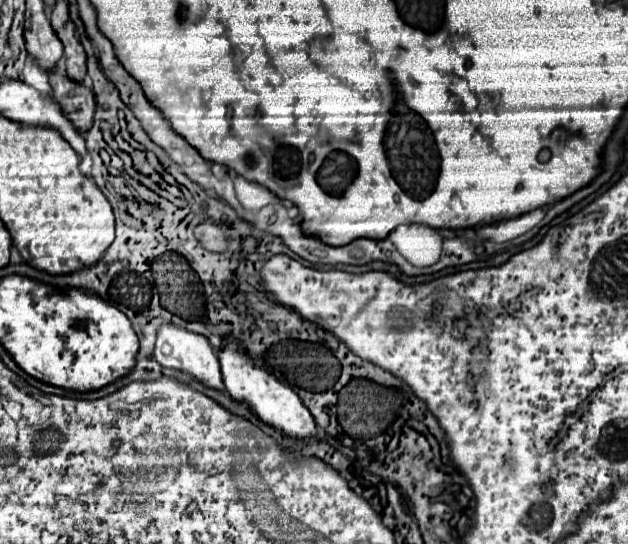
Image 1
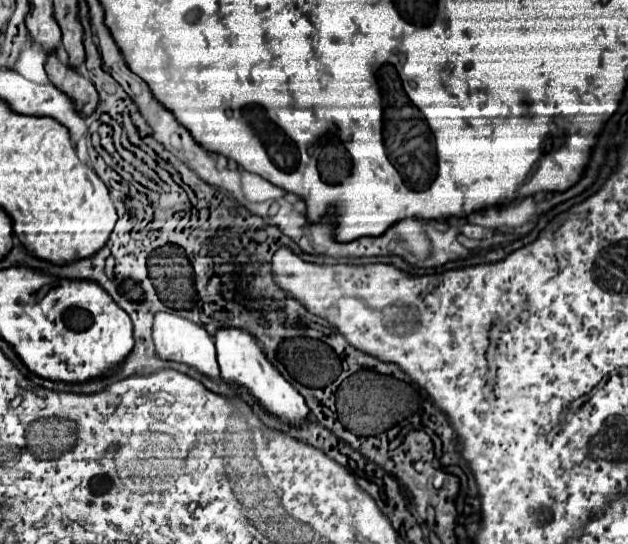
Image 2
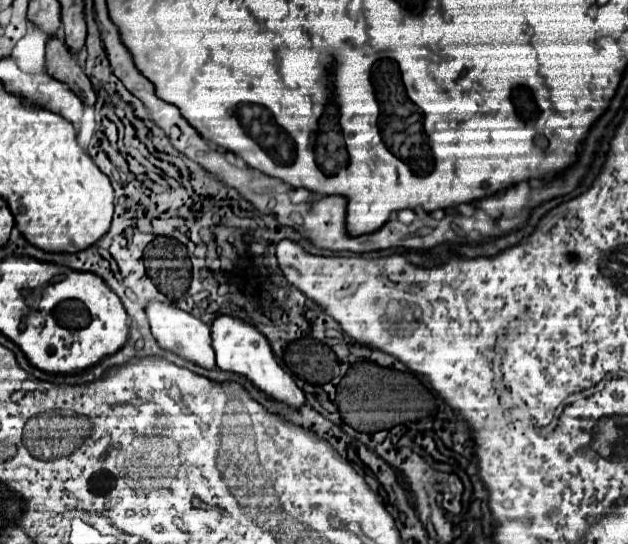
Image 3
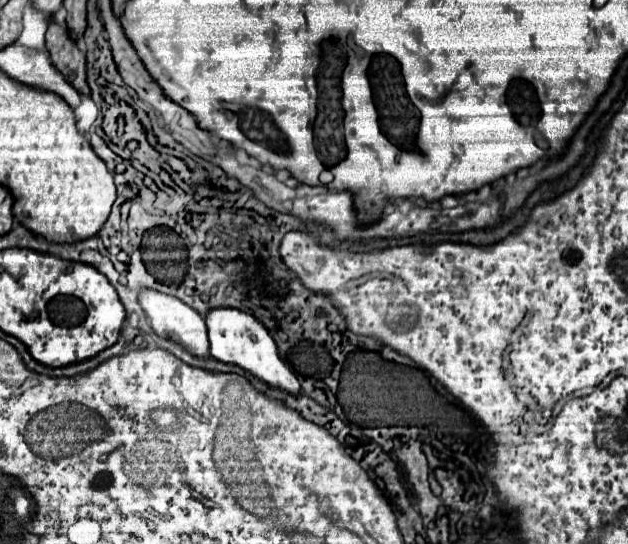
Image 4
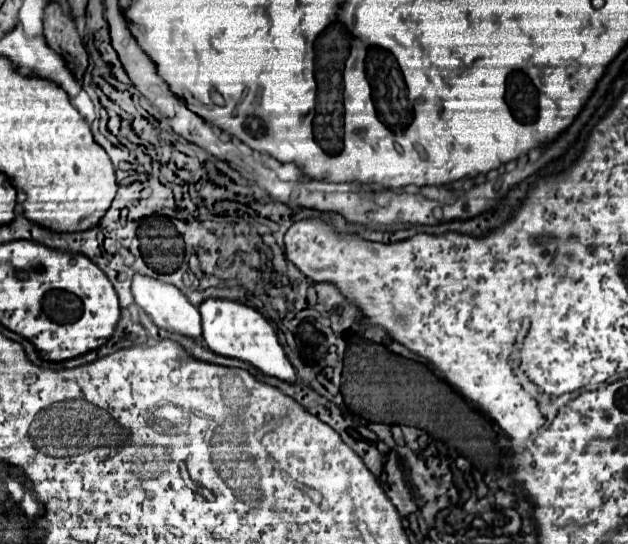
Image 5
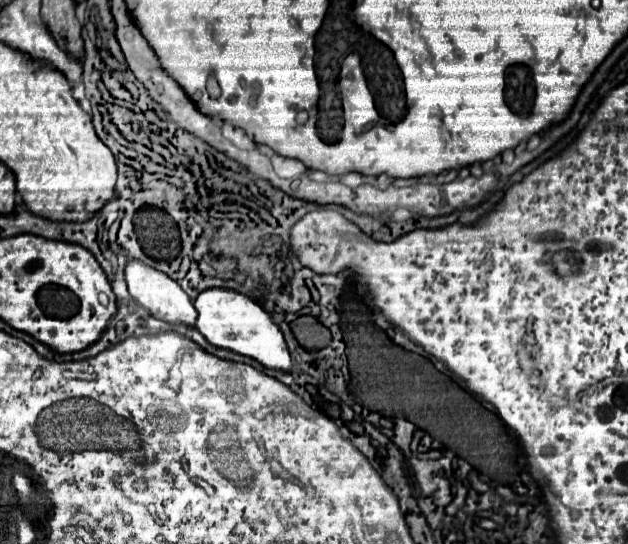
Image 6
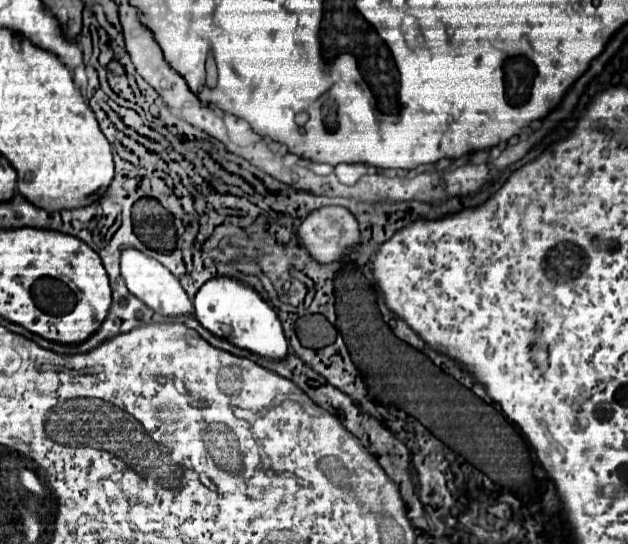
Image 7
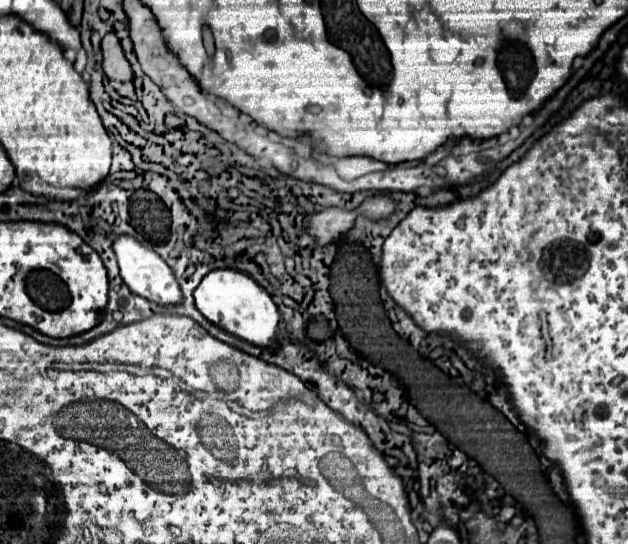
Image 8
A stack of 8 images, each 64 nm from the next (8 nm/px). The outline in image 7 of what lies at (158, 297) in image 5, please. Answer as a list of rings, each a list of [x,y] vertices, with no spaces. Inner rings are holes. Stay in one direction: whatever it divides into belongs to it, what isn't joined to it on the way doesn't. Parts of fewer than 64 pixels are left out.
[[[132,246],[124,248],[120,254],[120,268],[122,268],[122,278],[128,286],[128,290],[136,298],[140,298],[144,304],[148,304],[152,310],[156,310],[164,316],[180,316],[180,314],[190,314],[194,310],[190,298],[186,296],[184,288],[178,282],[178,278],[168,268],[164,268],[156,258],[150,258],[142,250],[132,248]]]

